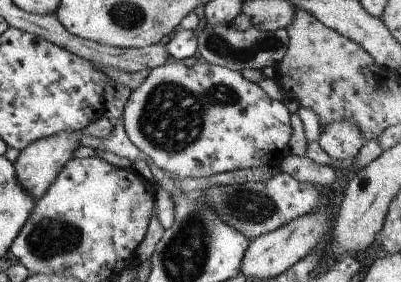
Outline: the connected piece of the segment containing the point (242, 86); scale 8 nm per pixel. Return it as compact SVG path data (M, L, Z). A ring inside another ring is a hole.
M197 62L194 65L183 65L183 63L167 63L167 65L154 67L148 72L145 80L134 90L130 91L127 101L124 104L120 119L124 127L125 135L129 141L143 153L144 157L149 159L155 167L161 171L177 175L179 178L185 177L209 177L215 173L224 173L237 169L247 169L254 165L276 166L282 162L282 159L290 154L289 137L291 137L291 124L289 123L290 114L281 101L271 100L256 83L245 80L240 72L231 71L226 67L214 66L205 62Z

